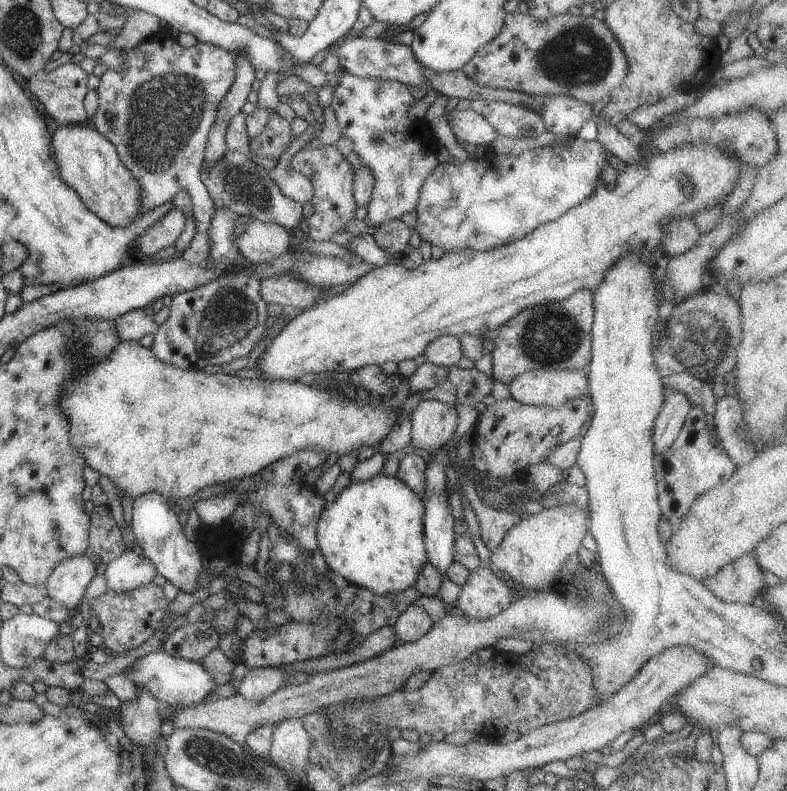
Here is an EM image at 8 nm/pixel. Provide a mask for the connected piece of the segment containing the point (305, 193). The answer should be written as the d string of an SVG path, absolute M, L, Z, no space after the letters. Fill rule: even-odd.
M309 124L305 133L293 138L278 158L274 169L269 171L270 178L279 186L281 193L302 206L312 200L313 184L300 171L293 169L291 162L292 157L315 137L316 126L318 124Z

